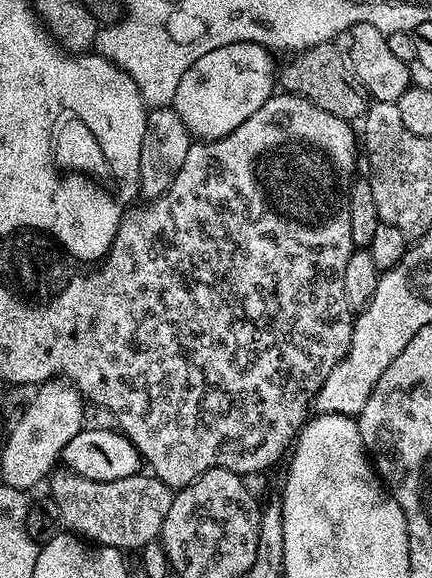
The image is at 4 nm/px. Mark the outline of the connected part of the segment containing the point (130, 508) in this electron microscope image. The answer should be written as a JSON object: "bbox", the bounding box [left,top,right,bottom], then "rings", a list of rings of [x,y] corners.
{"bbox":[49,468,174,552],"rings":[[[58,468],[49,479],[49,497],[60,508],[63,527],[99,546],[115,546],[123,552],[138,552],[162,533],[164,516],[174,494],[159,478],[139,472],[124,480],[88,480],[71,470]]]}

